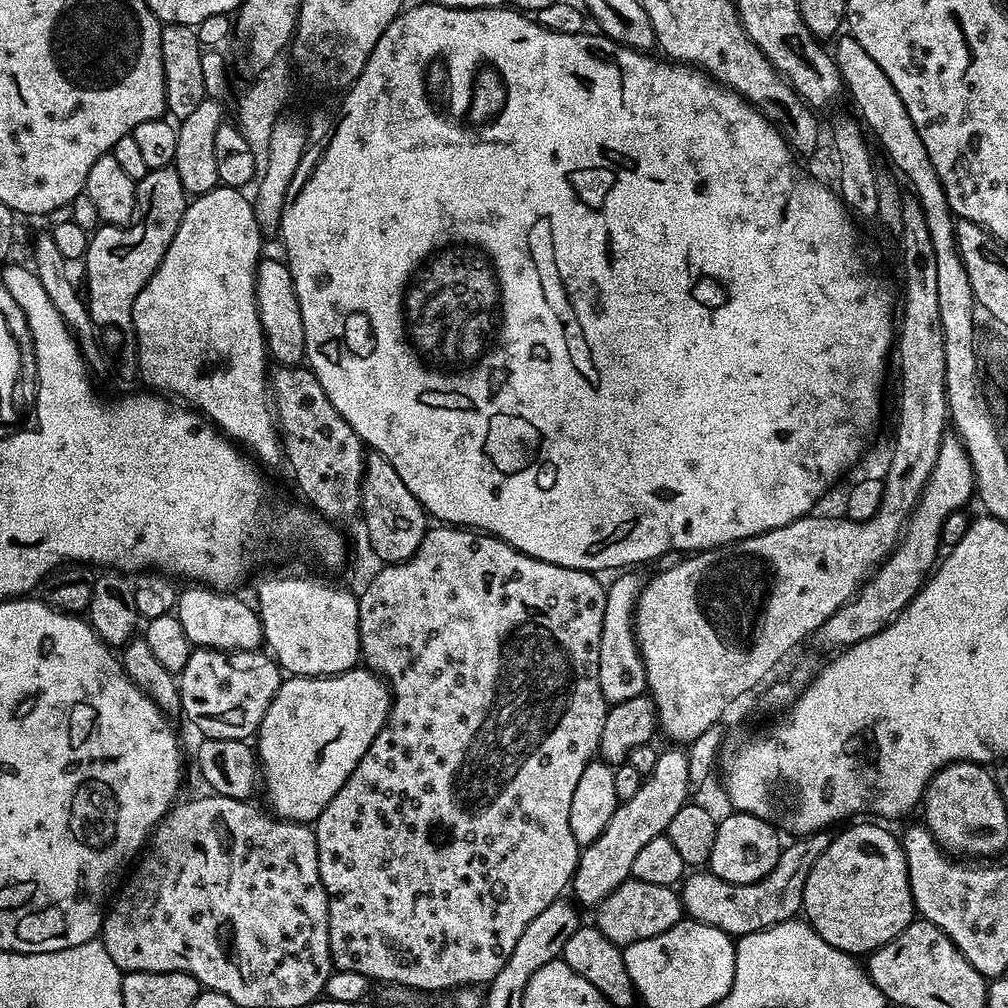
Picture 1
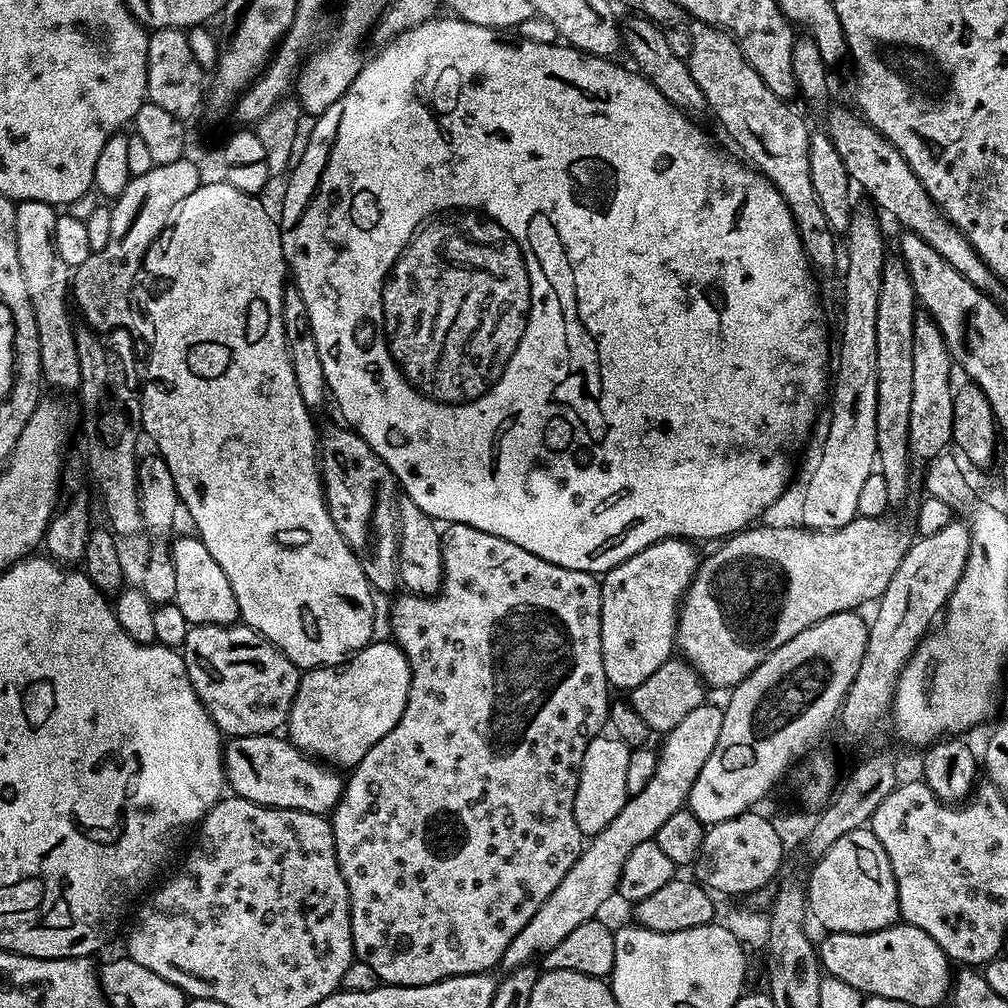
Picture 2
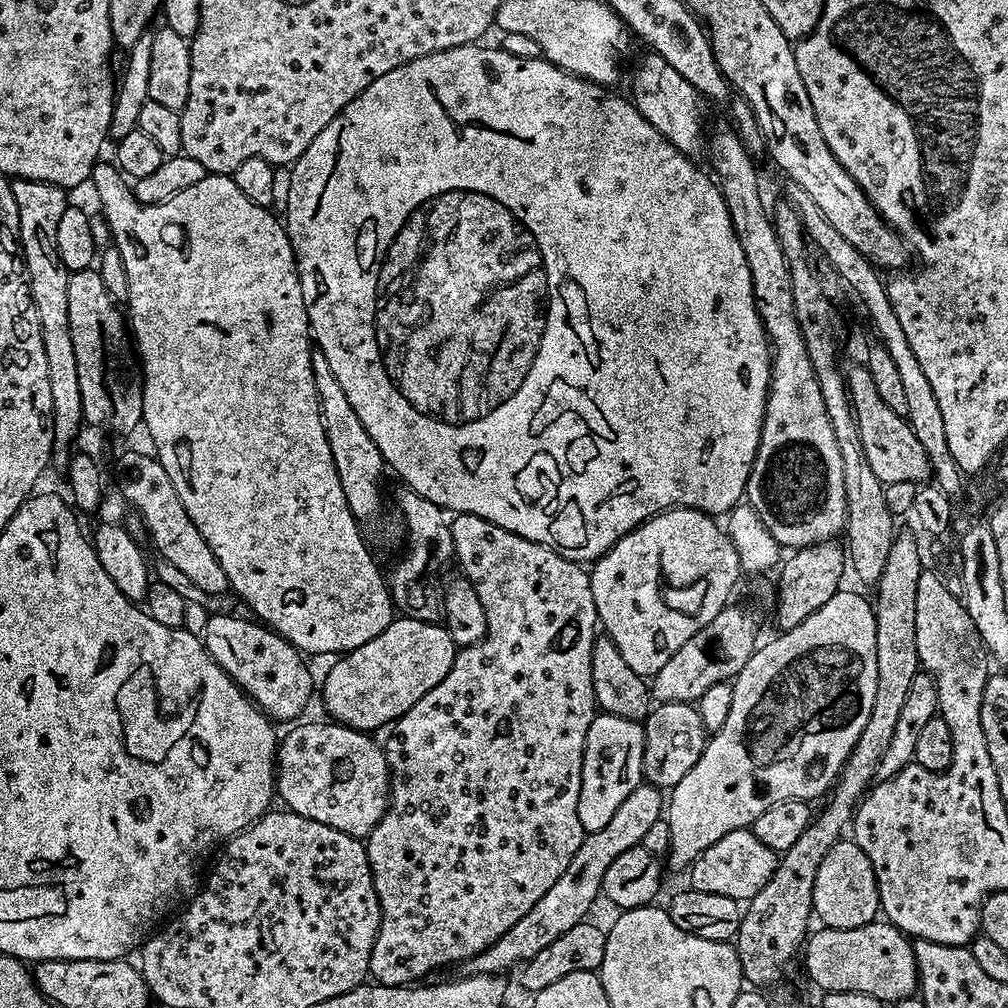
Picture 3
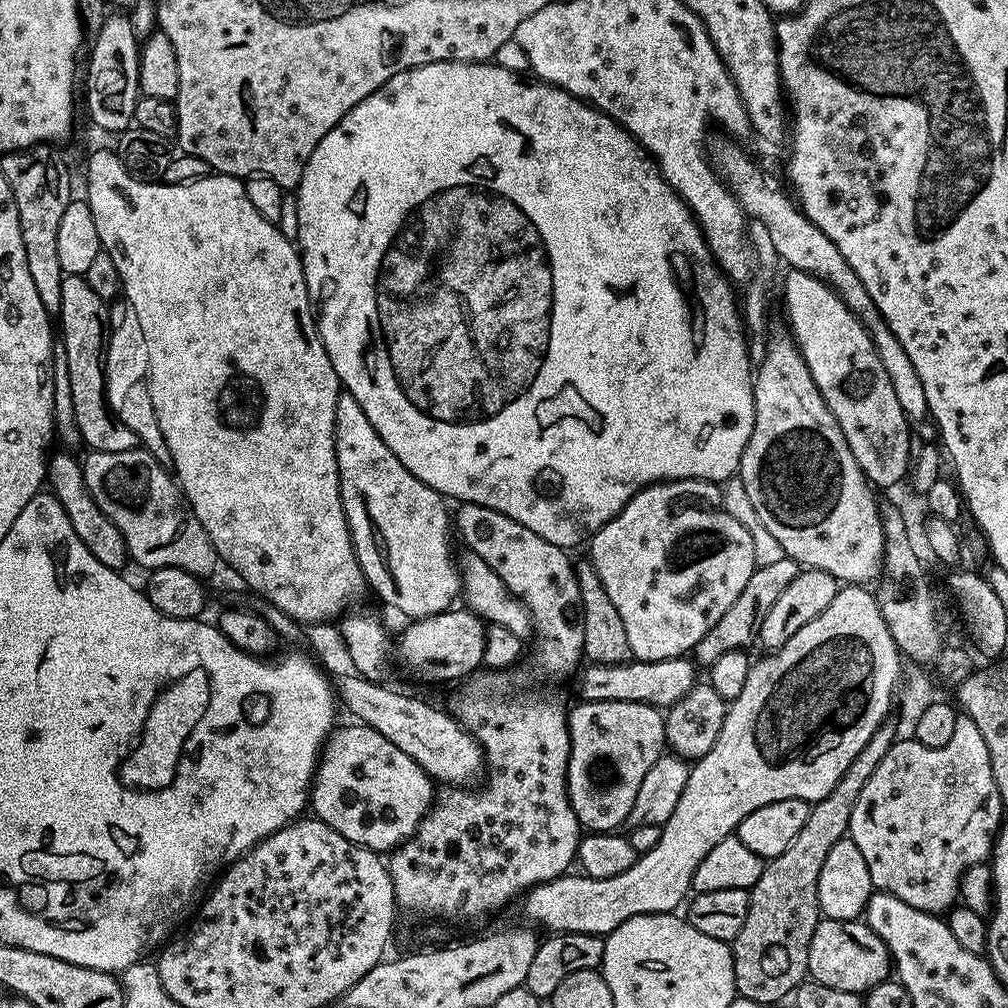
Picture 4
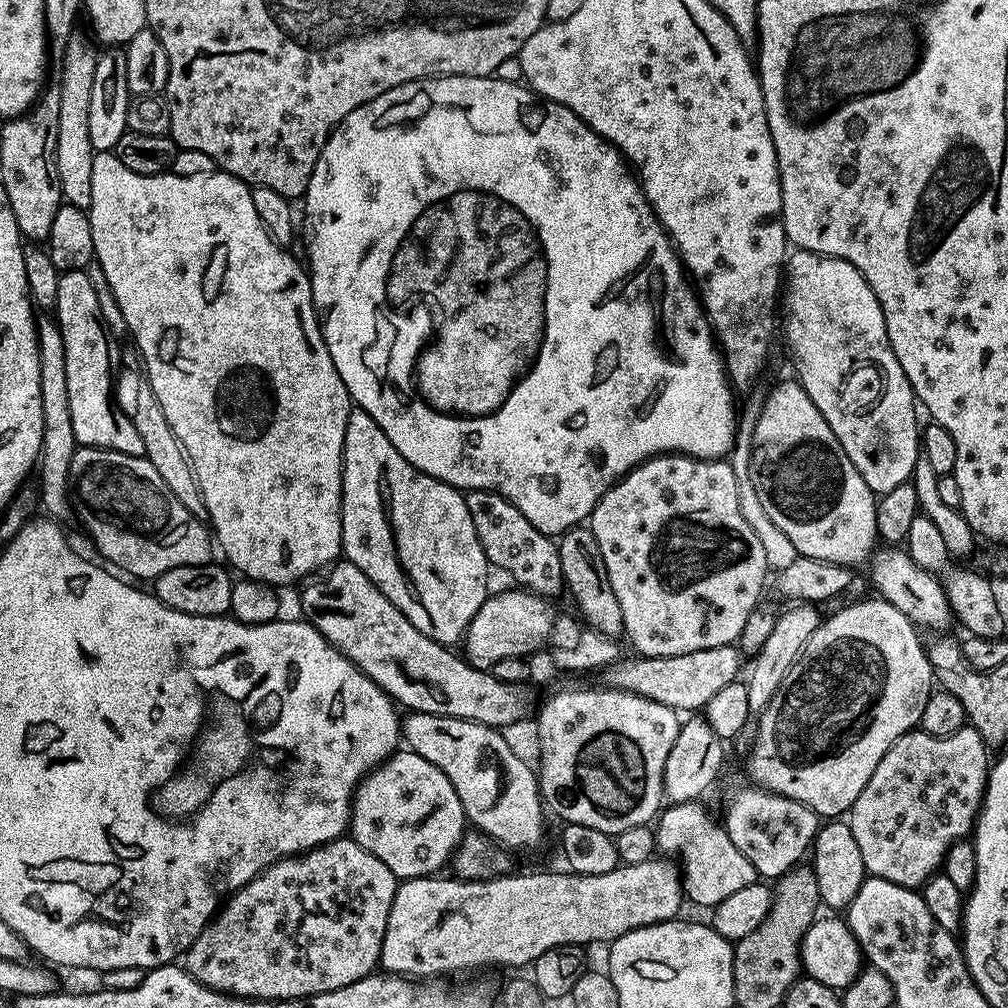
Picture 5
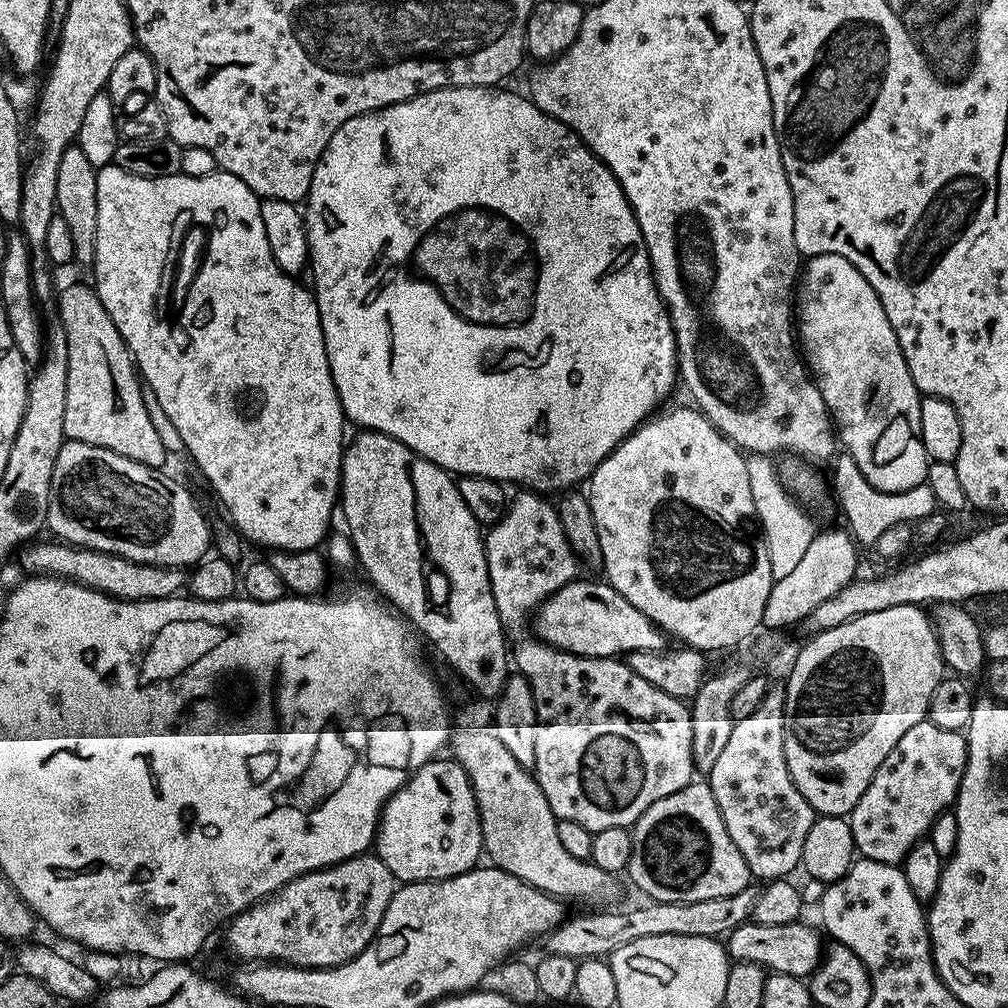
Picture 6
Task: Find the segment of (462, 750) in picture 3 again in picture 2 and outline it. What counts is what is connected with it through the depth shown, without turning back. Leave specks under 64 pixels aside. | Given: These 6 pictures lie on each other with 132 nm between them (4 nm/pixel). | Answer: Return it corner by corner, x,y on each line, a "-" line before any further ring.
465,524
447,525
441,531
440,545
442,546
442,566
444,567
444,582
440,585
440,591
434,596
397,595
395,597
397,600
392,604
392,633
390,633
390,636
406,654
408,665
412,671
410,694
406,698
406,710
402,710
402,718
398,718
398,726
394,726
394,730
390,730
390,734
386,734
386,738
379,740
356,763
355,768
351,769
344,786
344,793
341,794
340,801
336,803
336,807
330,813
338,866
342,870
342,878
346,882
346,890
350,898
350,930
352,931
352,950
355,959
359,963
361,960
380,979
377,981
397,988
426,986
439,980
445,980
448,976
465,976
466,974
478,974
479,972
492,970
495,964
499,965
503,961
506,950
510,946
510,942
514,942
518,930
522,930
522,926
526,926
526,922
530,922
530,918
534,918
534,914
538,914
538,906
542,906
542,902
546,902
546,898
550,898
550,894
554,894
554,890
560,885
562,878
566,878
570,866
574,866
574,862
584,850
585,837
580,835
578,822
574,822
574,794
578,790
580,767
582,766
582,758
586,754
586,746
590,746
593,738
605,731
610,707
610,699
608,700
610,685
606,678
606,670
602,666
602,638
600,637
601,581
593,573
554,566
550,562
538,558
538,554
530,554
530,550
522,550
522,546
514,546
514,542
510,542
506,538
498,538
494,534
486,534
482,530
474,530
474,526
466,526

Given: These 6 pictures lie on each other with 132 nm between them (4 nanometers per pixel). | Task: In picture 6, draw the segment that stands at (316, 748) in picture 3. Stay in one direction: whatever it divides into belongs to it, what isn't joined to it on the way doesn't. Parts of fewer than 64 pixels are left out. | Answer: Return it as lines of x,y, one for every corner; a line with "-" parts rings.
437,758
419,768
380,811
374,852
400,882
445,880
477,867
484,839
466,770
451,758

